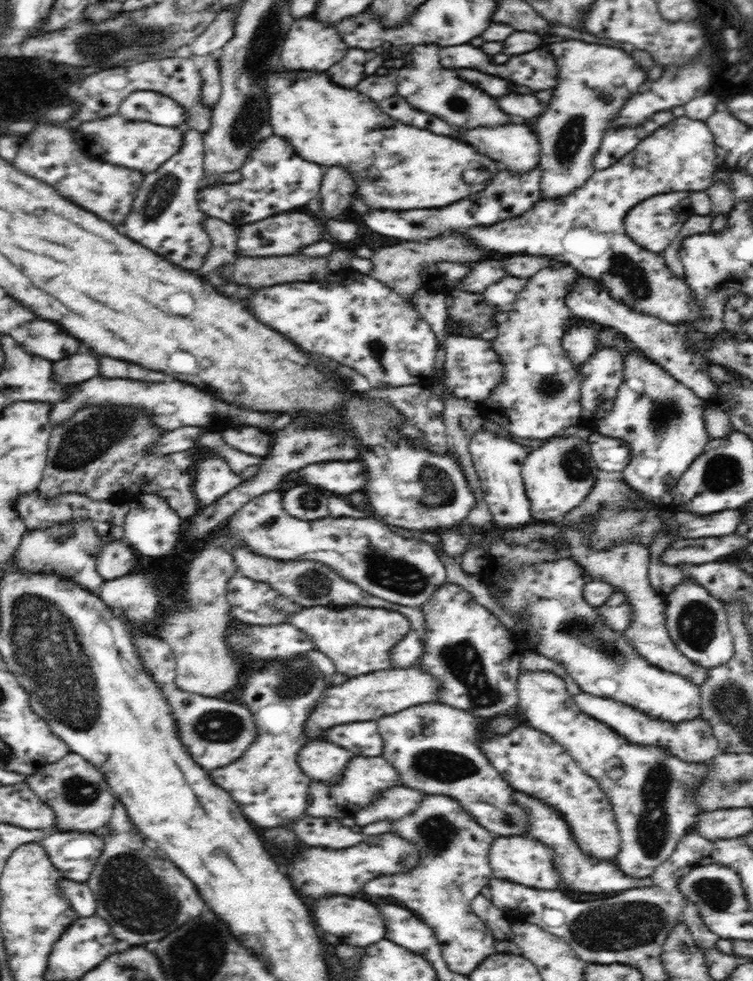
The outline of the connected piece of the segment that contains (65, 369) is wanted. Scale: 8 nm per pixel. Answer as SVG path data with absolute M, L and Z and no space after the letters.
M90 352L76 354L53 364L53 379L61 384L78 384L78 382L98 376L98 356L92 356Z

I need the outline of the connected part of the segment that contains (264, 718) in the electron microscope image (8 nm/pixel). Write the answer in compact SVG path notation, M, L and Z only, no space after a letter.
M298 654L292 660L266 662L251 670L250 676L244 680L242 705L247 706L253 716L256 727L254 742L238 760L209 771L213 783L228 790L241 811L258 826L276 828L286 820L294 820L290 828L310 847L340 850L369 839L356 828L345 827L339 819L304 815L310 804L308 800L311 800L308 788L312 780L302 772L297 756L299 750L314 738L305 738L303 724L324 690L333 684L325 682L323 672L312 666L305 654Z

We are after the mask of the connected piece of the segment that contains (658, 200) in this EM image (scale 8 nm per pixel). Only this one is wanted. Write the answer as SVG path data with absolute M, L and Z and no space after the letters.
M689 192L658 193L630 208L625 216L625 231L640 247L662 254L674 242L686 220L695 213L690 204Z

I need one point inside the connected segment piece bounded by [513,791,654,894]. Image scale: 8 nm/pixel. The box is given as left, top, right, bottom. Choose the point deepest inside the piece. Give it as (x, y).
(579, 873)

